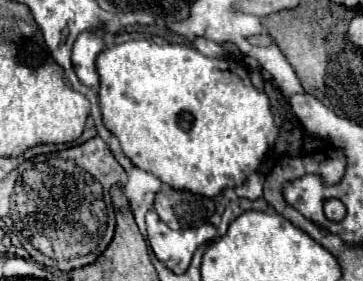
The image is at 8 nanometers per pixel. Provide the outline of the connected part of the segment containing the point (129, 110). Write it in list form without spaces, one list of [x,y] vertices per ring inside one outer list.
[[[140,38],[140,40],[128,40],[124,44],[116,44],[112,48],[102,50],[98,60],[96,60],[96,70],[100,74],[98,98],[100,98],[100,108],[102,108],[102,116],[104,116],[106,128],[120,140],[120,146],[122,146],[124,154],[132,160],[134,166],[154,174],[156,178],[160,178],[162,182],[166,182],[168,186],[172,186],[176,190],[188,190],[188,192],[194,192],[194,194],[200,194],[200,196],[206,196],[206,198],[214,198],[214,196],[218,196],[226,188],[242,186],[248,180],[248,176],[260,168],[262,158],[270,152],[270,148],[278,140],[278,126],[274,124],[270,98],[266,96],[266,92],[256,90],[252,86],[248,70],[242,64],[232,62],[228,58],[208,58],[208,56],[200,54],[196,48],[192,48],[192,46],[184,46],[184,44],[156,44],[156,42],[148,40],[148,38]]]

